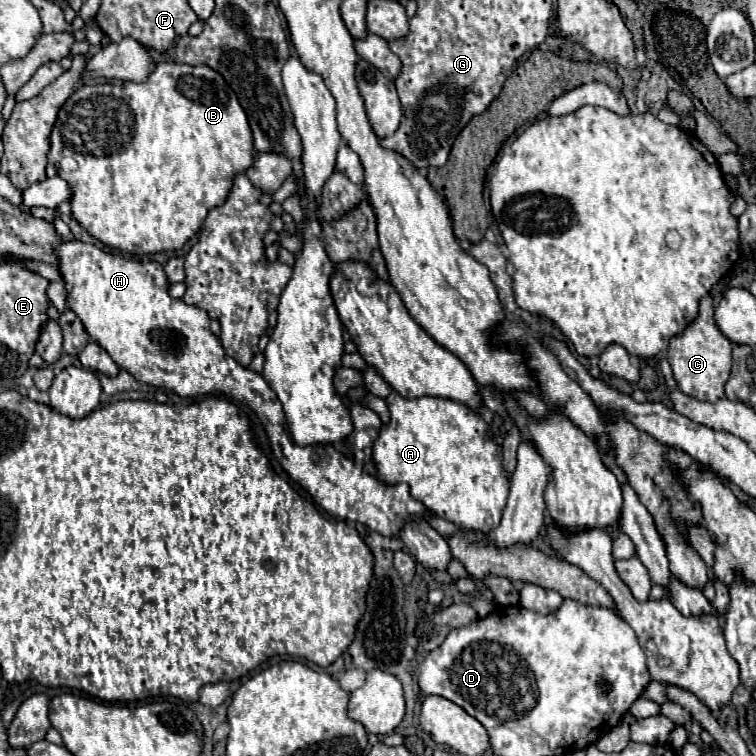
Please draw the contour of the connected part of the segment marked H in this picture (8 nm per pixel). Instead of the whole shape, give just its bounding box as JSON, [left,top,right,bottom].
[57,240,425,536]

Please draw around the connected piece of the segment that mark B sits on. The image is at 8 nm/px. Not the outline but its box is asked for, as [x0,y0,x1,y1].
[47,62,253,256]

